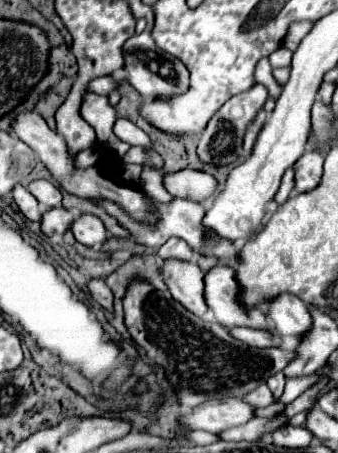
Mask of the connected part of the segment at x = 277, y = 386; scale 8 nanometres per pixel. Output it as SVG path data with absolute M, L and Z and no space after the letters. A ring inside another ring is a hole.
M275 373L269 381L267 381L267 385L271 387L271 393L273 393L273 397L275 397L275 401L273 403L277 403L279 401L279 397L283 395L283 387L285 387L285 375L283 373Z

